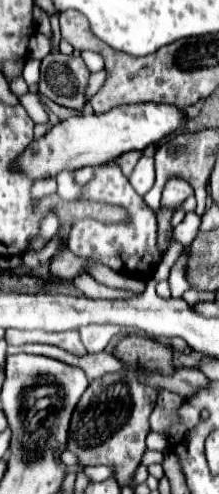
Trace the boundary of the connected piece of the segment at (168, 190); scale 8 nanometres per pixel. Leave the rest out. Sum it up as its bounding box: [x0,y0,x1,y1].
[161,178,193,208]

